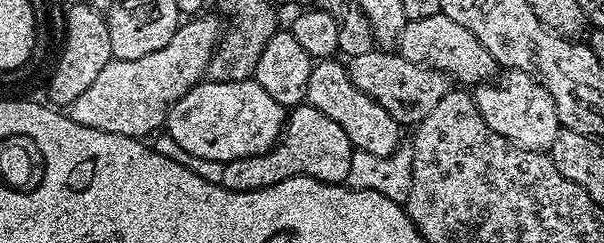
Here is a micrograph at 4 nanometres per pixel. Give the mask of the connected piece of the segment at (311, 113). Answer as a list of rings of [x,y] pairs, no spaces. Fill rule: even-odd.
[[[303,103],[289,110],[281,138],[274,148],[255,157],[225,162],[221,185],[232,191],[256,191],[293,177],[311,177],[329,185],[341,185],[349,179],[354,151],[355,147],[348,135],[344,135],[340,123],[328,119],[324,111],[316,111],[316,107]]]

